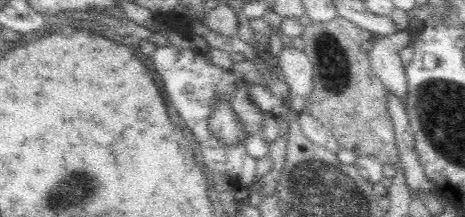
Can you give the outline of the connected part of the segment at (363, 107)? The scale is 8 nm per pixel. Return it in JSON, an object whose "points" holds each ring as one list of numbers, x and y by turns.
{"points":[[340,16,327,22,310,22,303,26,302,40,304,53,313,63,313,90,307,96,307,104,303,111,318,120,337,141,340,148,351,150,355,156,373,156,382,165,395,165,399,162,400,154,396,147,393,123,387,112,385,90,378,76,373,72,369,55,361,46,365,41,372,40,373,33,349,22]]}

